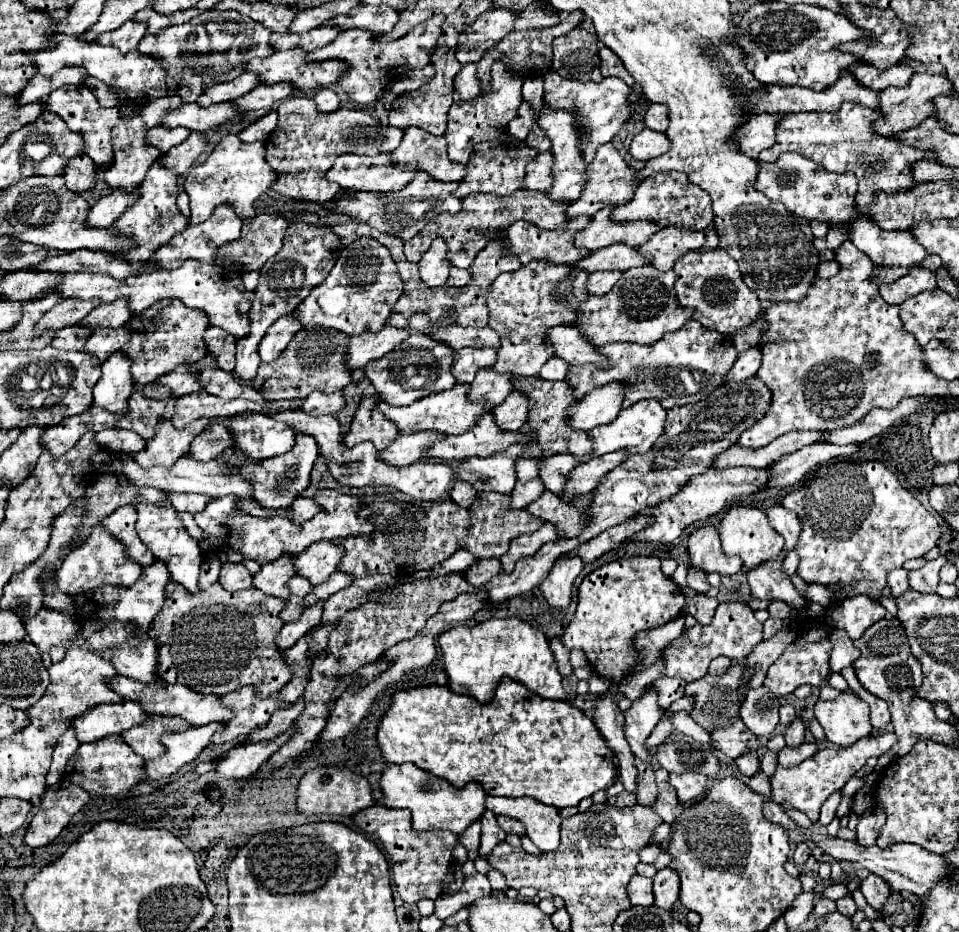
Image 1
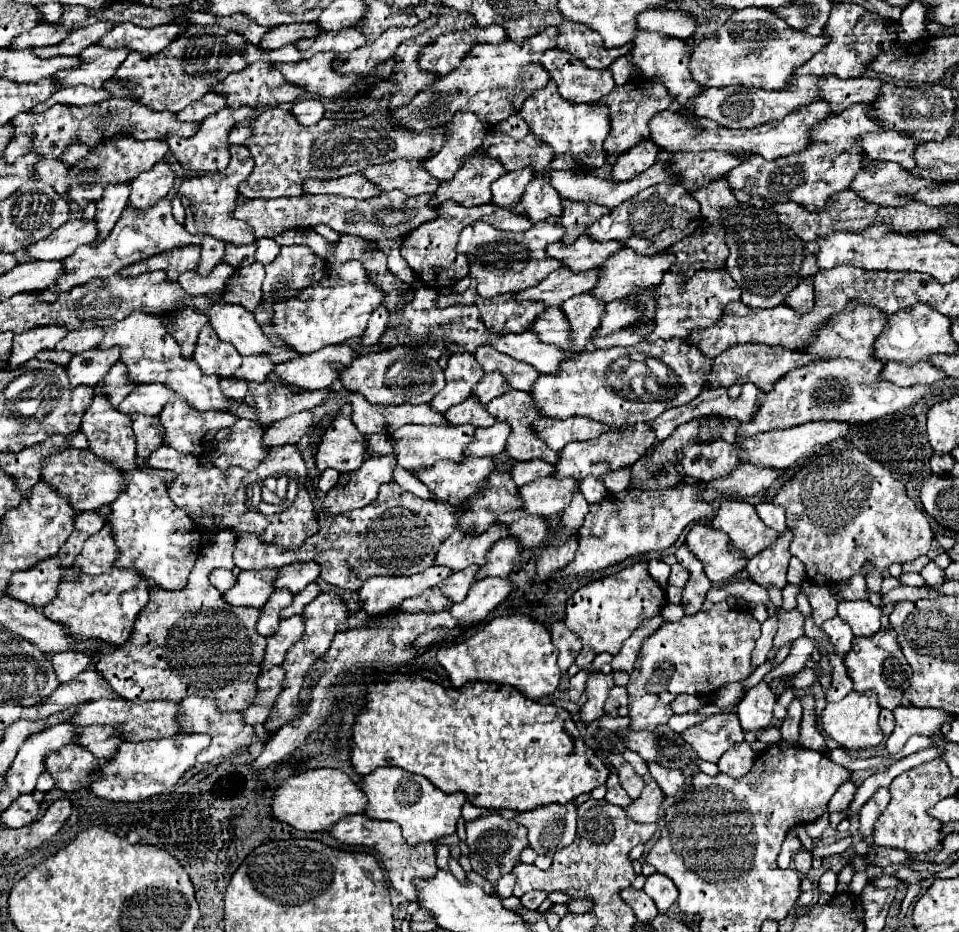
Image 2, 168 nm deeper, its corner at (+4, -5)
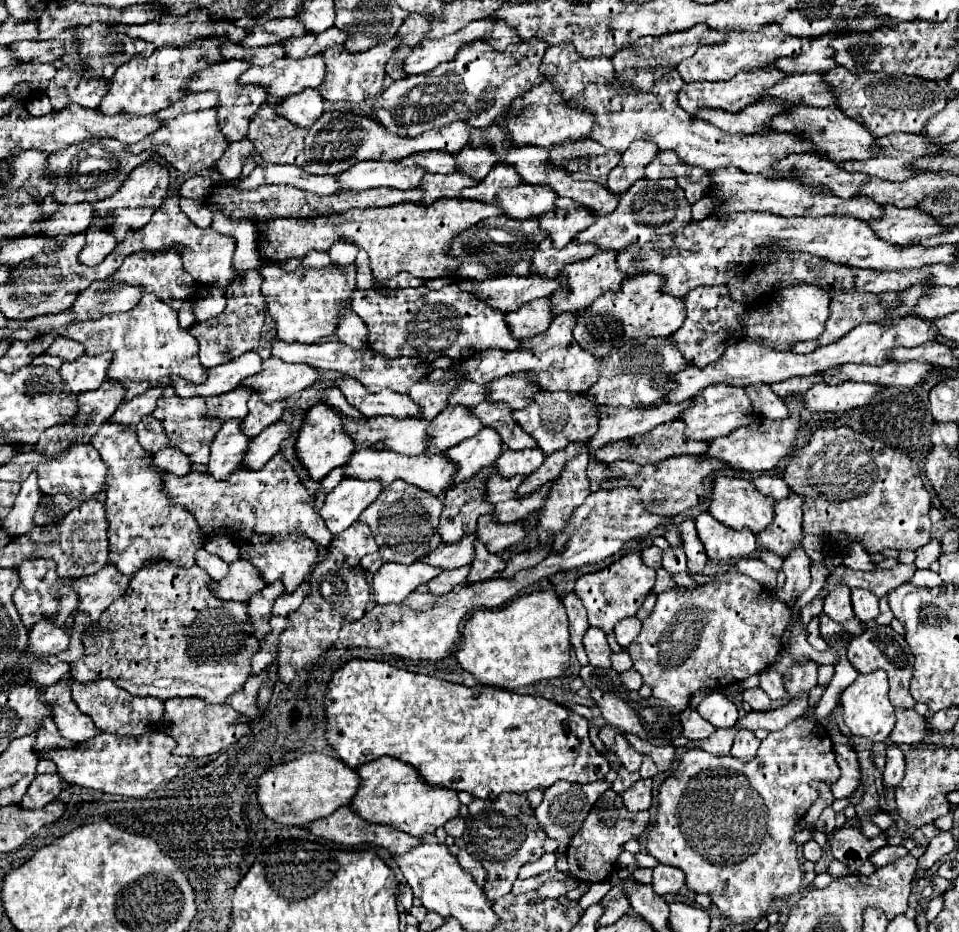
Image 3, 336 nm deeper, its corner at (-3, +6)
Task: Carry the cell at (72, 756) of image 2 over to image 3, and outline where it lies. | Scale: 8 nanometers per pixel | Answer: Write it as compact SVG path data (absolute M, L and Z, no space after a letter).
M46 716L38 730L36 730L36 742L34 742L34 750L44 750L44 748L68 748L68 746L74 746L72 742L68 742L66 738L62 738L52 722L52 716Z

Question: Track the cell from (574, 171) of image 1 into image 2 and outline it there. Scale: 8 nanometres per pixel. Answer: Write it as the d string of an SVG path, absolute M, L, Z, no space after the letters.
M545 171L539 177L533 177L533 181L527 185L525 195L521 197L521 205L517 205L513 211L523 213L531 217L533 223L559 217L563 213L563 199L561 195L551 187L549 183L549 171Z

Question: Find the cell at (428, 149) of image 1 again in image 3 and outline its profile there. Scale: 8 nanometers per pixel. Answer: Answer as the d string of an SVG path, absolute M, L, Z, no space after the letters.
M358 162L336 180L340 190L368 190L368 188L416 188L424 170L420 166L402 166L400 162Z

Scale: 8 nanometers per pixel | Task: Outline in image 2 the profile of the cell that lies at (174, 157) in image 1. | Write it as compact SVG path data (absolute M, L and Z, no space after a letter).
M159 161L153 165L151 171L141 173L131 183L131 203L139 209L147 209L147 205L157 203L163 199L175 183L175 173L167 161Z

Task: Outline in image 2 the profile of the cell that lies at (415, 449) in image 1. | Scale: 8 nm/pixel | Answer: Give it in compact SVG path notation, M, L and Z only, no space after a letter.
M395 453L371 455L365 463L349 473L341 473L337 485L325 495L323 511L339 515L375 501L383 483L393 481L393 469L397 465Z

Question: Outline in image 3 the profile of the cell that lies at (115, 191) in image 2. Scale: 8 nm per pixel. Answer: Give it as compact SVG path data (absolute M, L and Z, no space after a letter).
M86 230L86 244L80 250L78 260L84 266L98 266L114 248L116 242L112 242L108 230Z

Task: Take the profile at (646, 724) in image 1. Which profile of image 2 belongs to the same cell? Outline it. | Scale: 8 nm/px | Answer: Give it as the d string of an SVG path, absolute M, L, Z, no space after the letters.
M725 601L715 603L709 611L693 617L685 615L681 621L665 621L655 635L651 635L635 661L627 691L629 691L629 729L655 729L665 725L673 715L669 701L677 693L709 695L725 683L747 679L751 669L751 651L761 635L761 623L749 611L731 609Z

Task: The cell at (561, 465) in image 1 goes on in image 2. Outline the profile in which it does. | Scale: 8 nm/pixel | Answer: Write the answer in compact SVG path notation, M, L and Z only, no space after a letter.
M525 461L525 463L515 463L513 465L513 481L517 481L517 485L525 485L525 483L533 483L537 479L543 477L553 477L553 463L547 461Z

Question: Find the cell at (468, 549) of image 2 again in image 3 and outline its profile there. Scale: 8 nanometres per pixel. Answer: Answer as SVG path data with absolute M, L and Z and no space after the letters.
M472 534L468 538L462 538L460 542L448 546L448 544L440 544L436 550L432 550L430 554L426 554L422 560L430 566L442 568L442 570L454 570L454 568L462 568L468 566L472 562L472 554L474 554L474 540Z

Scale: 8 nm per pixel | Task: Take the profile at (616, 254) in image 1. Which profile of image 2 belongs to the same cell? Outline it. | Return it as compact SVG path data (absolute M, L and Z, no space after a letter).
M567 267L553 271L545 281L535 287L529 287L517 295L517 301L545 301L545 305L559 305L569 297L591 291L599 281L601 267L573 273Z

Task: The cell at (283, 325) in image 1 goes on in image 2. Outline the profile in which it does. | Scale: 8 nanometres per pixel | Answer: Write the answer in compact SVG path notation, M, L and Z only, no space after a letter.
M259 353L253 357L243 357L243 363L237 369L237 373L233 373L233 377L263 383L269 377L269 373L273 371L273 367L275 367L275 363L271 361L271 357L267 357L265 353Z

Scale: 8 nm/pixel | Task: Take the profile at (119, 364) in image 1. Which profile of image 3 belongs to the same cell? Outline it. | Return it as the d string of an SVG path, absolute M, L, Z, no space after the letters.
M106 422L100 428L100 434L92 438L92 446L100 452L102 460L108 466L108 490L106 490L106 522L108 522L108 564L116 566L118 572L132 576L136 570L142 568L142 564L148 558L164 558L168 562L176 562L178 566L194 566L194 554L198 548L204 546L206 536L200 534L200 528L196 526L196 520L188 510L182 506L172 504L172 500L162 490L162 474L156 474L156 470L150 468L152 454L146 452L136 438L134 430L124 430L124 426L116 426L112 422Z

